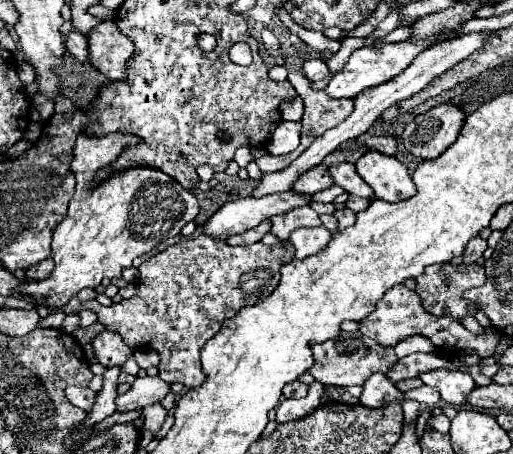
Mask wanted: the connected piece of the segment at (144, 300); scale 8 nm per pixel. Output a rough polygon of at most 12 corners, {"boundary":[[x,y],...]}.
{"boundary":[[199,235],[139,267],[135,297],[91,309],[159,377],[197,387],[201,347],[273,293],[289,241]]}

